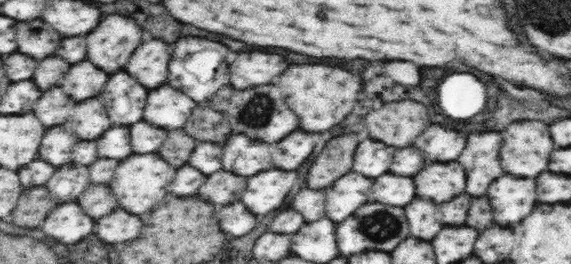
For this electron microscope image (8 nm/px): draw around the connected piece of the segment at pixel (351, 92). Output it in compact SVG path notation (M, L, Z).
M296 64L290 66L276 82L290 106L298 116L300 126L306 132L324 132L340 124L354 108L356 96L362 90L362 80L342 68L324 66L324 64Z

